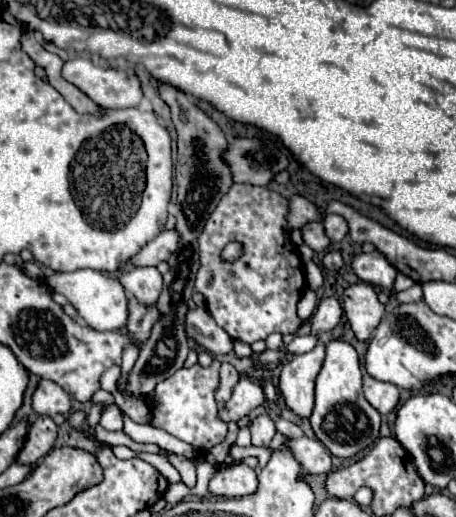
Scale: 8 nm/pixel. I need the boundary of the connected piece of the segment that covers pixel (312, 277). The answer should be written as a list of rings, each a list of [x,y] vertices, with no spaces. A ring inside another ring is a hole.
[[[314,261],[304,263],[304,271],[306,271],[306,281],[308,281],[308,287],[310,287],[310,289],[318,289],[318,287],[322,287],[322,283],[324,283],[324,275],[322,275],[322,269],[320,269]]]

